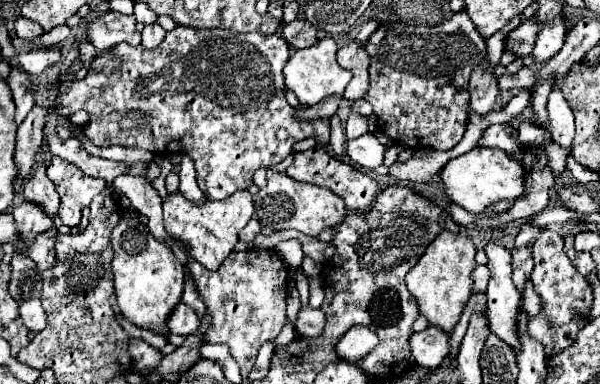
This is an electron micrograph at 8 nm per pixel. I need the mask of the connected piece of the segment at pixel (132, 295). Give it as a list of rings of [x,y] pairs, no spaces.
[[[123,207],[117,225],[111,231],[111,247],[113,247],[113,275],[115,275],[115,295],[121,313],[135,325],[143,329],[151,329],[161,335],[169,335],[163,331],[167,315],[181,301],[185,273],[179,259],[173,255],[171,247],[159,239],[155,239],[147,225],[139,221],[139,213],[133,207]]]

